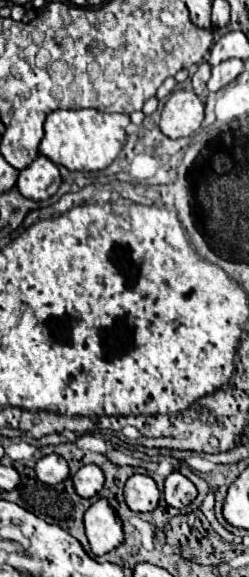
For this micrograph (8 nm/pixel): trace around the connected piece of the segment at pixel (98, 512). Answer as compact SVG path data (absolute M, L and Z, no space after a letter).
M105 499L85 511L85 531L93 555L105 555L123 543L123 523Z

